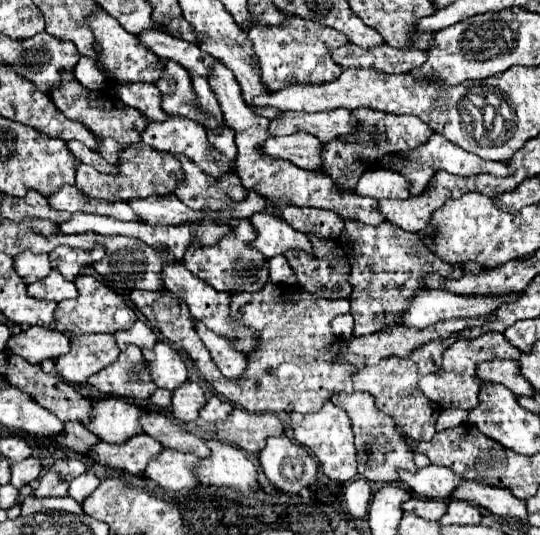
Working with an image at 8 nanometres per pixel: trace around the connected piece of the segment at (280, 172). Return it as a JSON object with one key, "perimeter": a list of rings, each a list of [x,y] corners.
{"perimeter":[[[214,60],[208,82],[220,102],[224,116],[226,116],[226,124],[230,124],[230,128],[236,130],[236,148],[238,148],[238,172],[236,174],[242,180],[244,188],[258,188],[258,192],[266,192],[270,196],[272,204],[276,204],[278,200],[290,200],[290,204],[334,210],[344,220],[350,218],[350,220],[360,220],[364,224],[380,224],[382,222],[382,216],[378,216],[378,210],[374,208],[374,204],[376,204],[374,198],[362,198],[362,196],[356,196],[354,192],[336,190],[334,182],[330,182],[330,176],[322,176],[316,170],[304,170],[304,168],[298,168],[286,160],[270,160],[270,156],[262,156],[258,152],[258,144],[262,144],[264,140],[270,138],[270,134],[266,132],[268,118],[246,108],[246,102],[242,100],[242,92],[238,88],[238,82],[234,80],[232,72],[226,66],[222,66],[222,62]]]}

